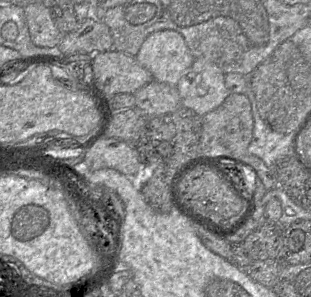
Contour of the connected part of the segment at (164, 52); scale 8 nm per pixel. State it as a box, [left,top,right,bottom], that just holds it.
[135,30,195,85]

